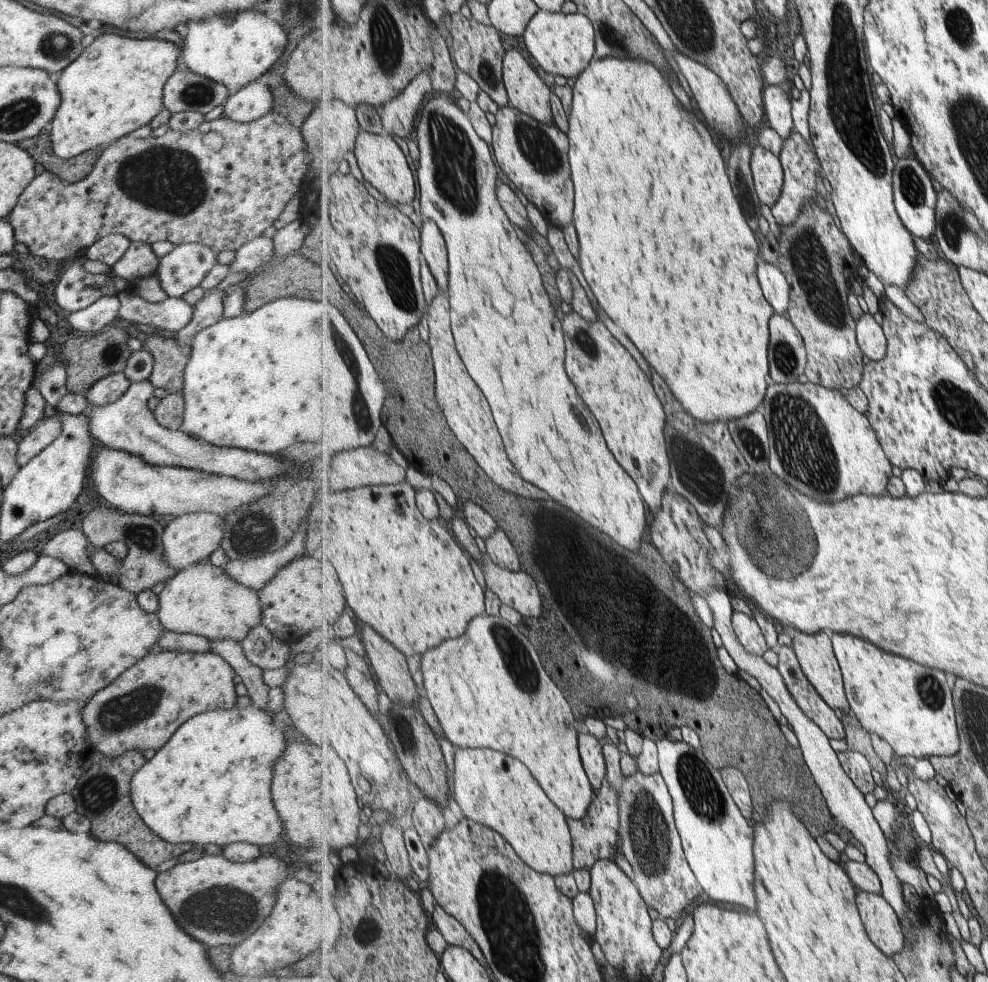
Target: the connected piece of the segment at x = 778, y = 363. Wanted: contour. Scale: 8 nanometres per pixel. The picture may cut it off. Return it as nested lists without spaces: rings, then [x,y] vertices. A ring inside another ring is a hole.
[[[775,312],[770,324],[770,376],[778,384],[791,384],[804,379],[808,356],[804,339],[795,324]]]

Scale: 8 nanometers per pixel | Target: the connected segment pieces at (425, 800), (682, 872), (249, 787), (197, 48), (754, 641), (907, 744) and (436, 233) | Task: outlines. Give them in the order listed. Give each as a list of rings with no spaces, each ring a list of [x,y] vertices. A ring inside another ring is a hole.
[[[420,794],[419,798],[414,802],[413,809],[414,829],[419,835],[423,846],[427,848],[431,844],[435,844],[439,840],[439,836],[447,828],[443,808],[435,800],[431,800],[429,796]]]
[[[613,742],[603,745],[606,759],[606,783],[619,792],[619,848],[629,861],[633,880],[649,907],[657,911],[662,918],[677,920],[683,912],[689,913],[697,905],[696,901],[704,893],[694,871],[691,870],[681,836],[677,834],[673,818],[673,800],[669,788],[659,772],[645,775],[641,772],[627,776],[621,772],[621,755]],[[677,870],[677,876],[675,876]]]
[[[251,700],[249,706],[241,708],[241,706],[233,706],[231,708],[216,709],[206,711],[197,716],[193,716],[191,720],[187,720],[181,728],[177,728],[177,732],[167,740],[167,744],[157,750],[157,754],[145,762],[141,768],[135,770],[135,774],[129,776],[129,784],[127,784],[127,790],[129,790],[129,802],[131,802],[131,810],[135,810],[135,814],[141,818],[141,822],[150,829],[151,832],[155,832],[159,838],[163,838],[163,841],[167,843],[185,843],[195,846],[203,846],[205,844],[215,844],[217,846],[225,846],[229,842],[249,842],[249,844],[257,844],[260,846],[269,846],[271,842],[275,842],[279,836],[281,836],[281,830],[283,830],[283,824],[279,822],[279,816],[271,804],[271,794],[269,794],[269,784],[271,784],[271,768],[275,764],[275,760],[279,758],[279,754],[285,750],[285,736],[283,732],[274,725],[273,720],[260,709],[255,708]]]
[[[257,12],[239,14],[233,20],[211,18],[189,22],[185,26],[177,26],[175,32],[183,38],[177,64],[197,76],[225,86],[229,94],[271,71],[271,66],[279,60],[287,42],[281,26]]]
[[[739,611],[733,612],[732,620],[735,634],[737,634],[739,642],[743,644],[743,648],[755,656],[763,657],[765,652],[769,651],[769,646],[767,646],[767,640],[763,636],[763,630],[757,624],[757,620],[751,618],[749,614]]]
[[[851,634],[831,635],[834,652],[842,667],[851,710],[869,732],[884,739],[899,758],[956,756],[961,749],[953,694],[943,670],[886,652],[873,642]]]
[[[429,218],[422,219],[421,234],[422,256],[427,260],[441,291],[447,294],[447,288],[449,288],[449,258],[443,234],[437,222],[433,222]]]

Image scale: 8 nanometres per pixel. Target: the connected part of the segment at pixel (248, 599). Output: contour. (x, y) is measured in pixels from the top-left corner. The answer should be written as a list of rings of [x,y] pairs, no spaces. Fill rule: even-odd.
[[[211,564],[191,565],[181,569],[172,578],[163,582],[163,589],[157,593],[155,618],[165,631],[198,635],[205,639],[229,638],[239,643],[247,630],[261,625],[259,596],[255,590],[241,586],[231,580],[219,567]]]

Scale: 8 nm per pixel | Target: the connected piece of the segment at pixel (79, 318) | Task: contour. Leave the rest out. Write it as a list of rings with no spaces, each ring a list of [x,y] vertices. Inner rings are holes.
[[[101,296],[82,310],[68,314],[66,321],[70,330],[82,333],[98,333],[116,322],[119,302],[116,296]]]

